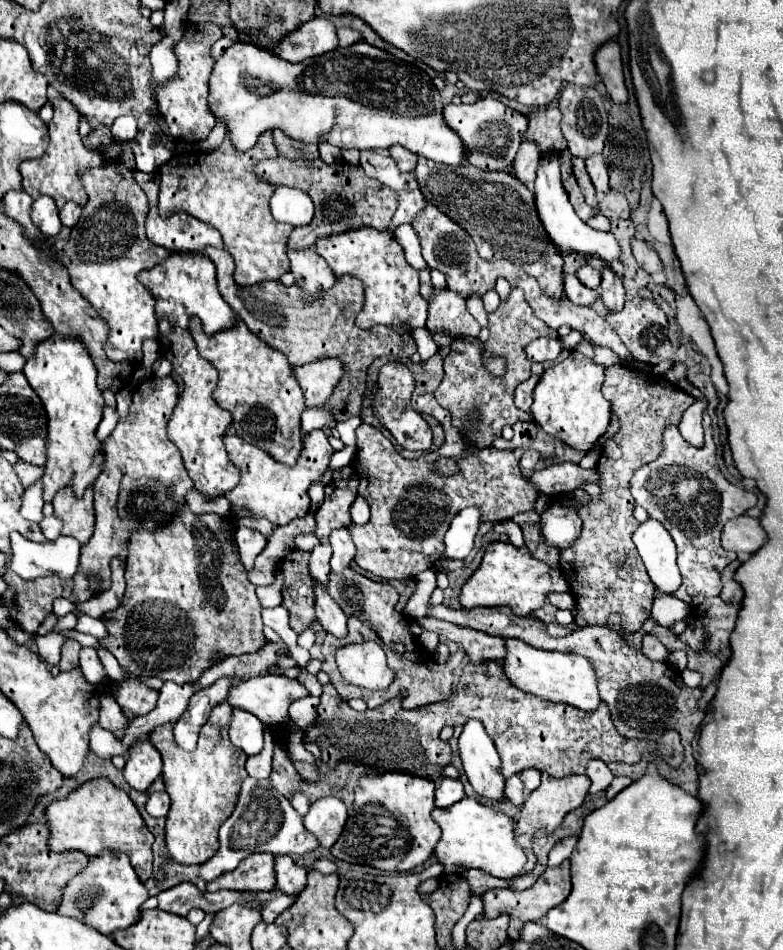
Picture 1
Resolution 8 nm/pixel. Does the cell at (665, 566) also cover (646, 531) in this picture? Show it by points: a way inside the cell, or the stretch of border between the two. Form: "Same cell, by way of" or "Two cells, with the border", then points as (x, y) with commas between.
Same cell, by way of (665, 548)

